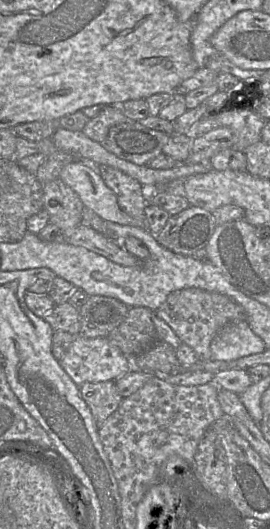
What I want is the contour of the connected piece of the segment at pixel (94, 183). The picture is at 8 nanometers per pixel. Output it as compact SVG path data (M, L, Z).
M77 158L63 167L59 178L79 196L84 207L93 210L102 219L121 225L139 227L139 222L119 207L115 193L105 184L97 167L93 164Z

